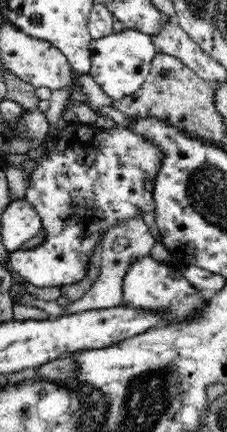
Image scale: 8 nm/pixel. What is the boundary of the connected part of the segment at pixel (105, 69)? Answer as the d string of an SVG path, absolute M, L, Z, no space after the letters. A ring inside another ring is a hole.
M125 28L106 37L97 40L92 39L90 51L89 74L113 101L130 97L139 90L150 74L153 57L159 52L158 46L151 39L151 35Z

